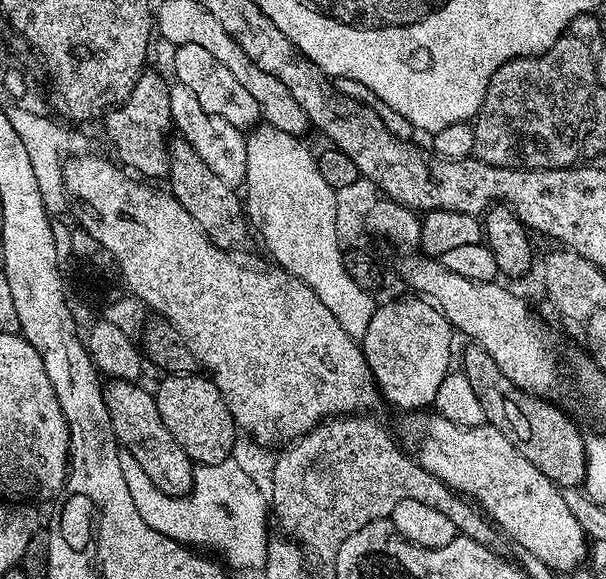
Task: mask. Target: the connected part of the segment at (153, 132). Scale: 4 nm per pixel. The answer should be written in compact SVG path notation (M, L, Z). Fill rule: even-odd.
M152 70L144 71L138 82L134 82L134 90L130 90L130 98L123 100L117 108L107 113L102 123L104 123L104 132L108 135L113 150L116 151L115 159L125 169L131 170L137 177L147 178L152 182L156 182L159 176L167 177L168 147L174 132L170 114L169 81L164 81Z

